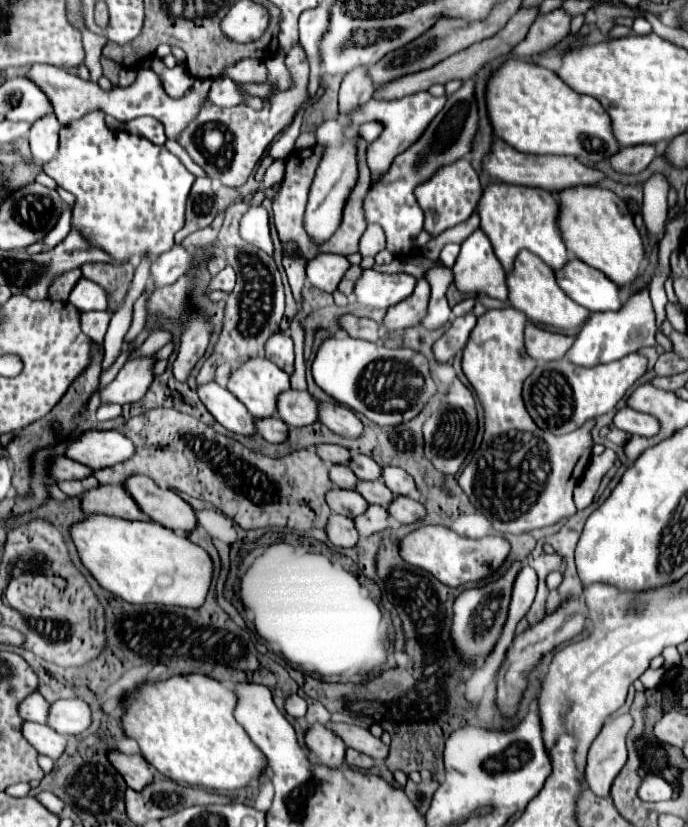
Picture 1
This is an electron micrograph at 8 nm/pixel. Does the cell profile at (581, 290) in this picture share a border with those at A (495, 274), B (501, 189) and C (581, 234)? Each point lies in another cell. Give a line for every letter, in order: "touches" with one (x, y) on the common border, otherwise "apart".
A: apart
B: touches (564, 265)
C: touches (596, 269)

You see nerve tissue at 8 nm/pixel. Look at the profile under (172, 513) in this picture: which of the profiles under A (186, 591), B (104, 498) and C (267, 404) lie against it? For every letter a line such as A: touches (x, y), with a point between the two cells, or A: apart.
A: touches (167, 527)
B: touches (135, 502)
C: apart

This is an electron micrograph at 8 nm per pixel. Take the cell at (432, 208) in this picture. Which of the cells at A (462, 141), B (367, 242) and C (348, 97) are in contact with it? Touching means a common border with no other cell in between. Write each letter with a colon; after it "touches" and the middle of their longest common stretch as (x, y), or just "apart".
A: touches (428, 179)
B: apart
C: apart

